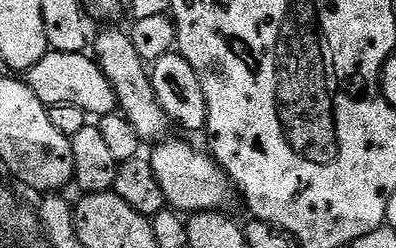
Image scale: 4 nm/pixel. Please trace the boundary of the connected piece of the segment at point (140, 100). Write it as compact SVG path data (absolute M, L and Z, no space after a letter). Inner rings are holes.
M117 26L106 27L109 28L106 32L95 36L91 44L92 55L115 90L117 107L121 115L127 118L127 122L131 122L131 126L135 126L135 134L139 134L139 138L143 142L160 141L170 135L169 115L163 110L163 106L159 106L159 98L155 98L150 69L147 67L146 61L139 58L133 45L132 35L128 31L120 32L119 29L113 27Z

